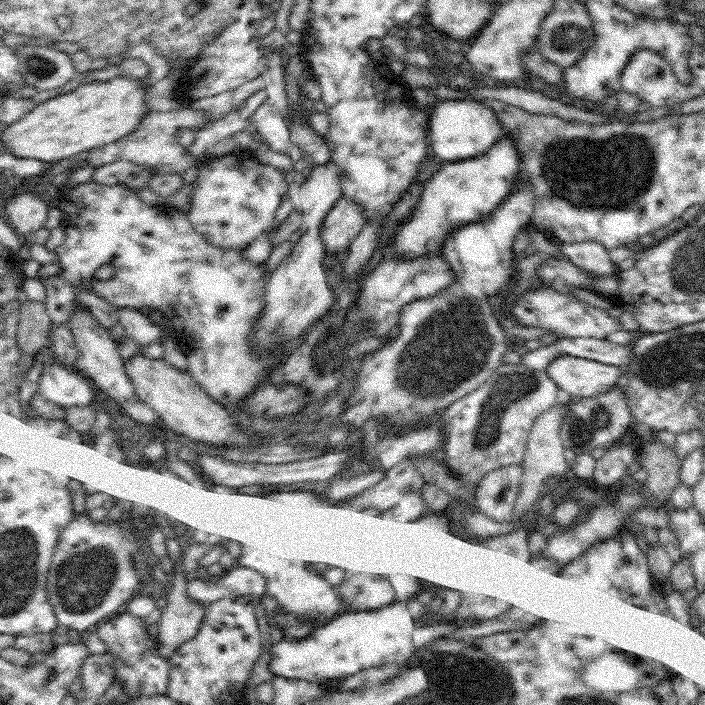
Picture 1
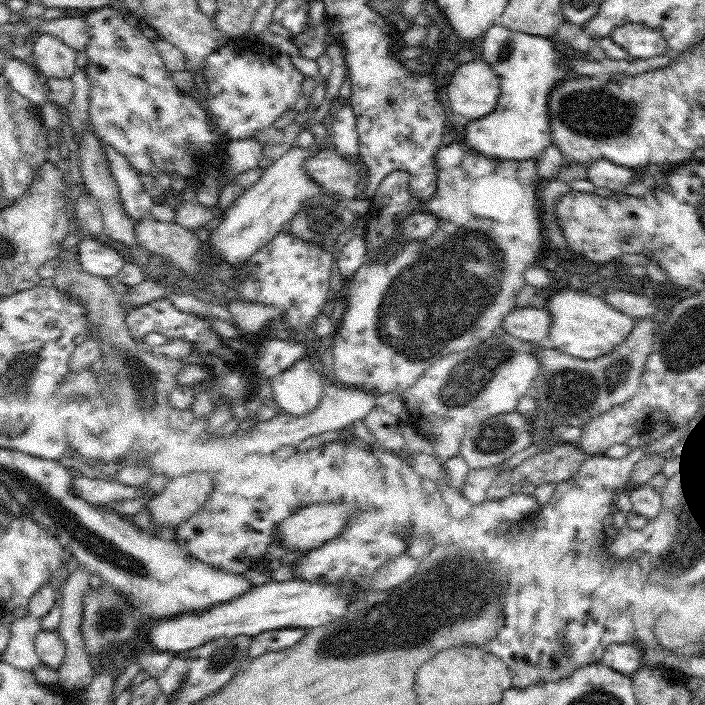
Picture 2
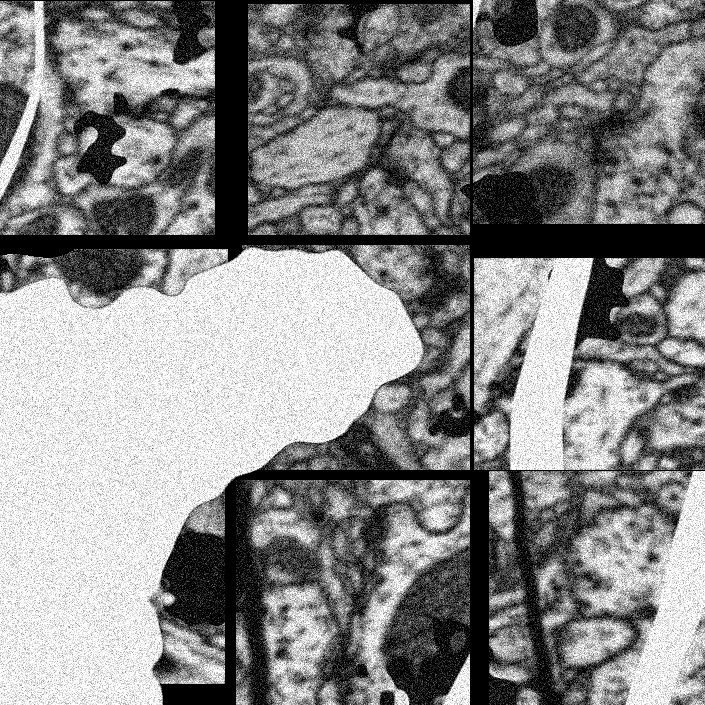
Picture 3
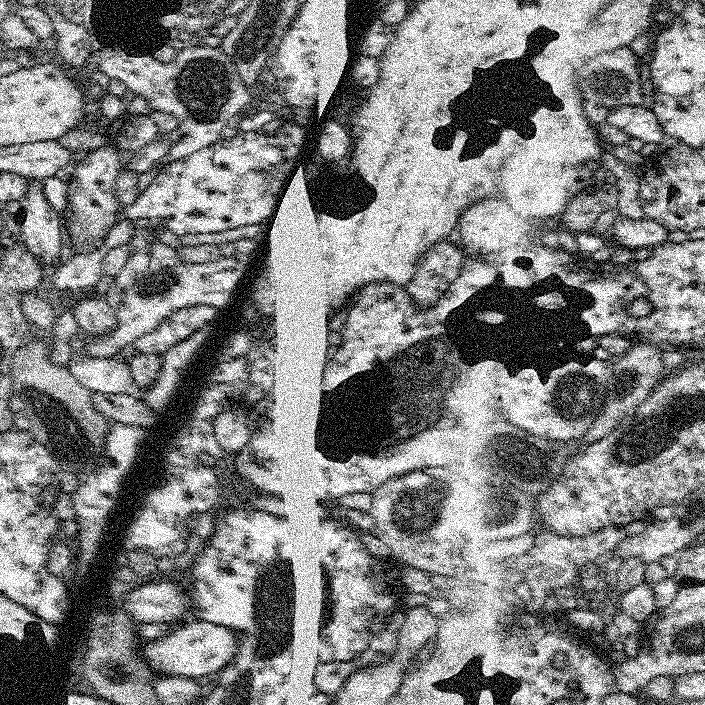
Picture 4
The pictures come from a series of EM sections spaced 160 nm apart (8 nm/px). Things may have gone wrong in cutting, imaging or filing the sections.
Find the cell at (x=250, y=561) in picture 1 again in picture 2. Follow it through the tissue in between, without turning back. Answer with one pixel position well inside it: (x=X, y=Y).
(x=299, y=391)

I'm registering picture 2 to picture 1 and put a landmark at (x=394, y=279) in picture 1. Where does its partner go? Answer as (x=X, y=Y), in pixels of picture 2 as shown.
(x=408, y=225)

